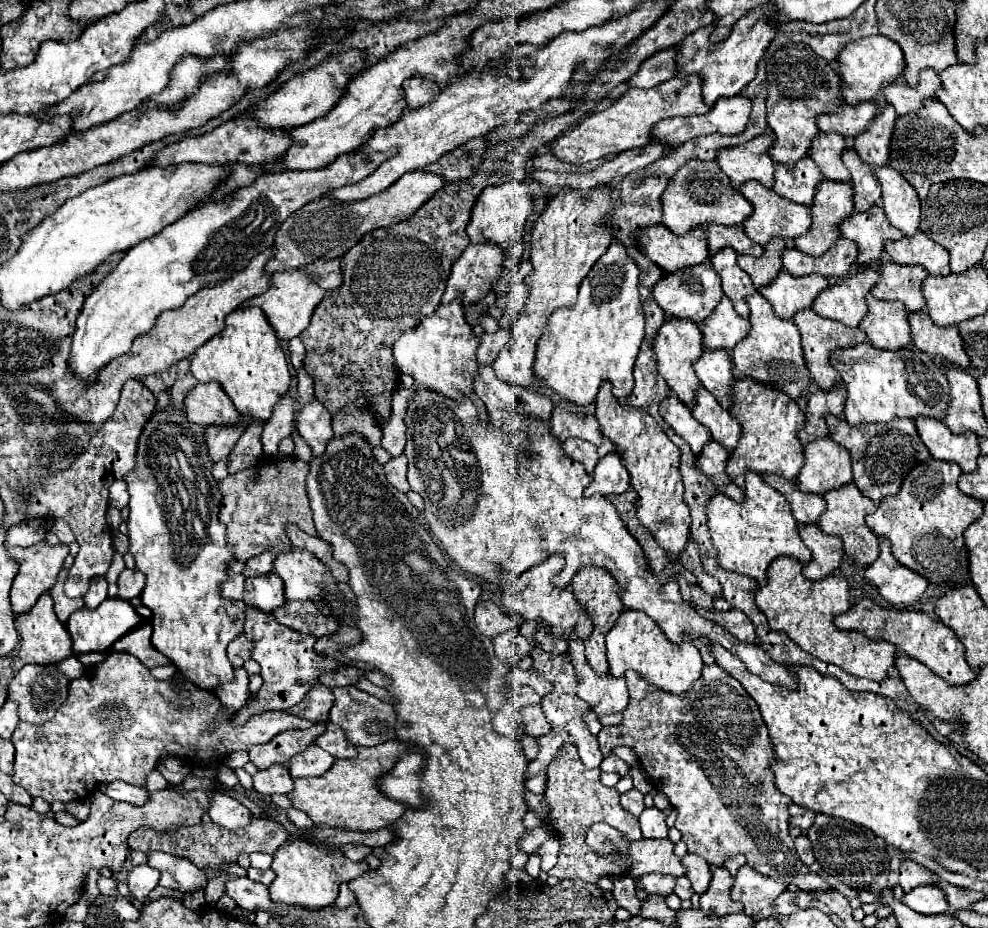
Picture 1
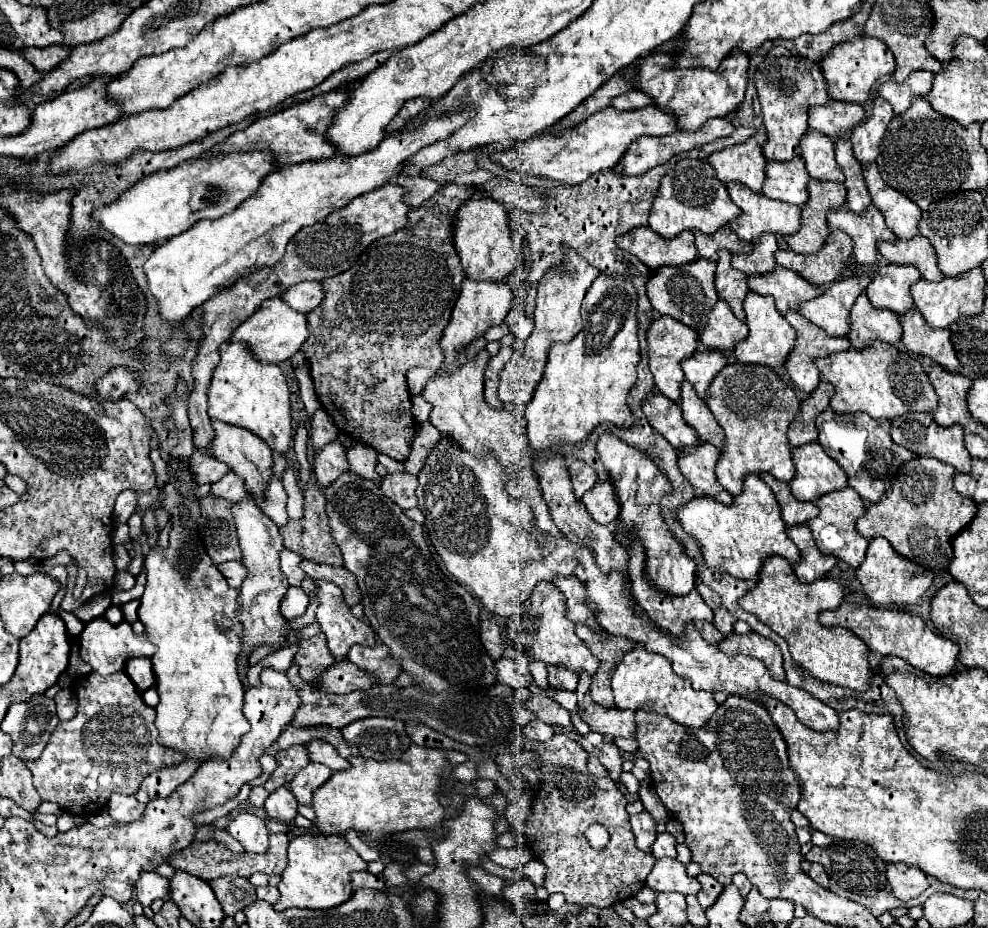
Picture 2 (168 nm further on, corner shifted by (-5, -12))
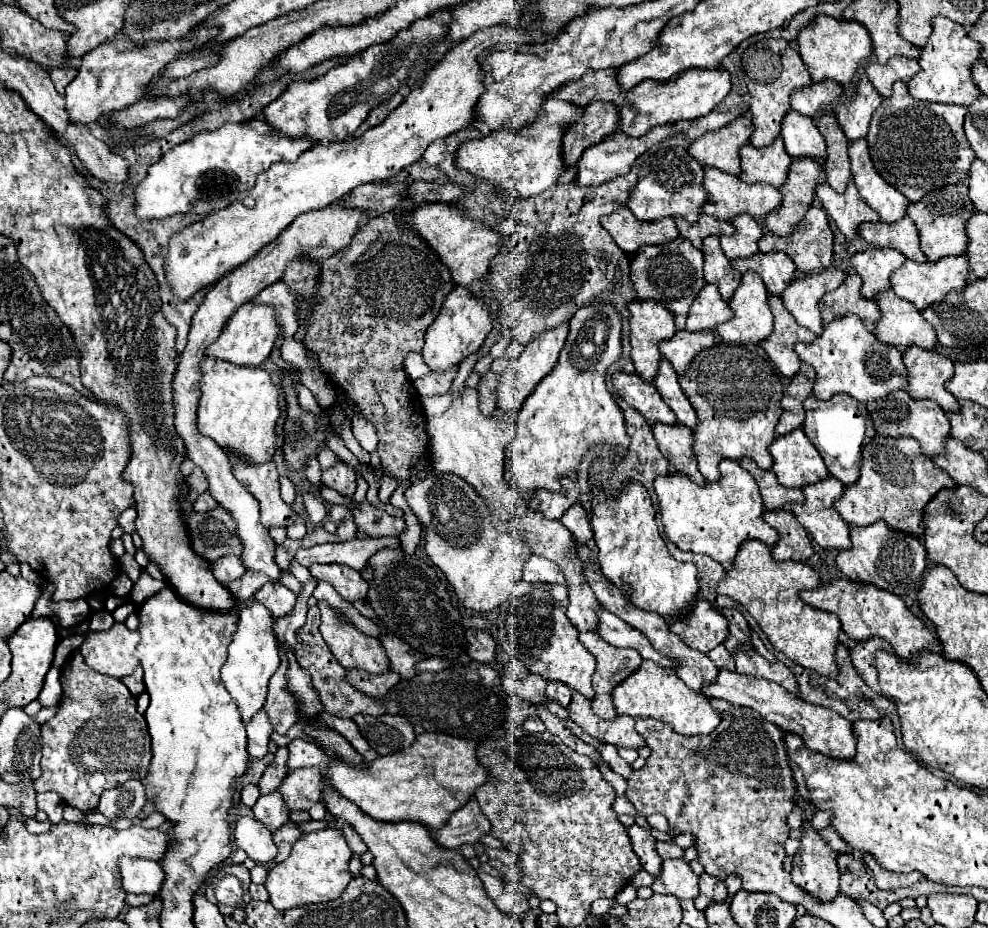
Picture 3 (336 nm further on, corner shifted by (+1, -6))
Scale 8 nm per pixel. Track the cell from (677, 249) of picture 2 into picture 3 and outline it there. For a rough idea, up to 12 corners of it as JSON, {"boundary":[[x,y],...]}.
{"boundary":[[628,207],[600,221],[630,255],[678,237],[674,219],[638,221]]}

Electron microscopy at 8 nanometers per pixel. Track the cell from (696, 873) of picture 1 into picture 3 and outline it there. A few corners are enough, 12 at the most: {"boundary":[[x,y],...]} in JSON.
{"boundary":[[704,873],[700,895],[694,899],[698,911],[710,903],[728,899],[724,881]]}

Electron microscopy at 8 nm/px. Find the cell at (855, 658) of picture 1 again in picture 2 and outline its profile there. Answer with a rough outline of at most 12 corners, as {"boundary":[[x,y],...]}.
{"boundary":[[772,557],[740,605],[820,681],[868,689],[868,645],[820,625],[834,579],[798,581]]}

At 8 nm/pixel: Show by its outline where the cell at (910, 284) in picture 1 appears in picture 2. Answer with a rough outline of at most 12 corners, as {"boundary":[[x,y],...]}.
{"boundary":[[912,265],[882,267],[866,289],[874,307],[906,313],[910,287]]}

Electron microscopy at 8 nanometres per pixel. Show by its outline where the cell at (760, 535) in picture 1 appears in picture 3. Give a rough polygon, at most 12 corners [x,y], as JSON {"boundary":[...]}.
{"boundary":[[736,461],[696,485],[654,481],[682,551],[732,565],[744,539],[774,545],[754,477]]}

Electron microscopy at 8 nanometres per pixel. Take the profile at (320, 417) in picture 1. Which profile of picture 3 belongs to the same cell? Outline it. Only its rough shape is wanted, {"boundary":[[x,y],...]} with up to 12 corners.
{"boundary":[[346,463],[322,473],[322,483],[342,497],[356,491],[356,473]]}

